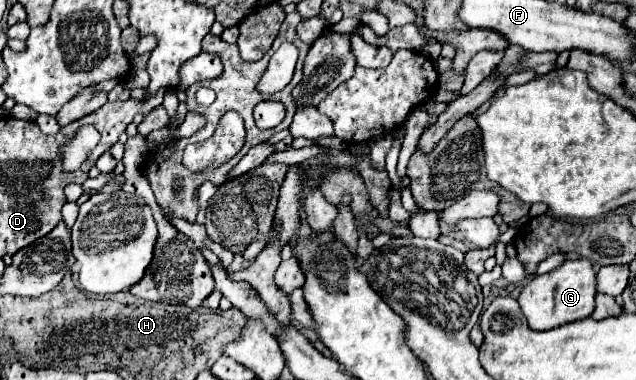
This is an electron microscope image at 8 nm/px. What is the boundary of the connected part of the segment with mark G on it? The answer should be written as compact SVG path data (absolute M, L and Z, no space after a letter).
M580 258L580 260L566 260L556 270L532 278L522 288L518 302L532 330L552 330L576 320L590 318L594 312L594 298L596 298L596 272L588 260Z

